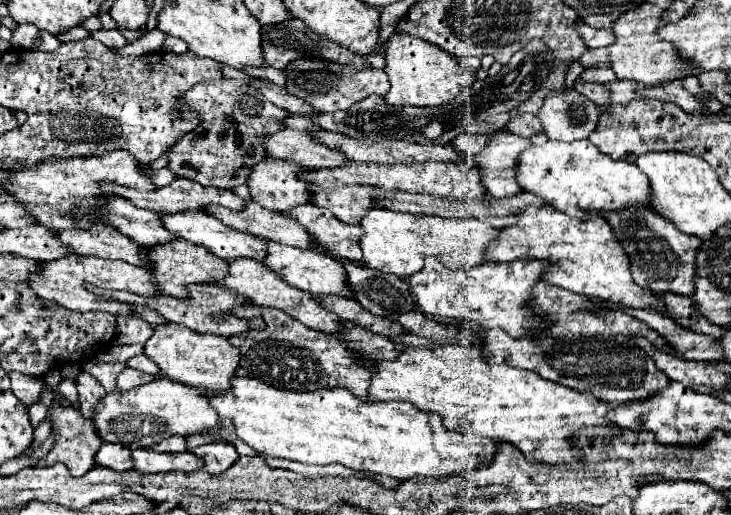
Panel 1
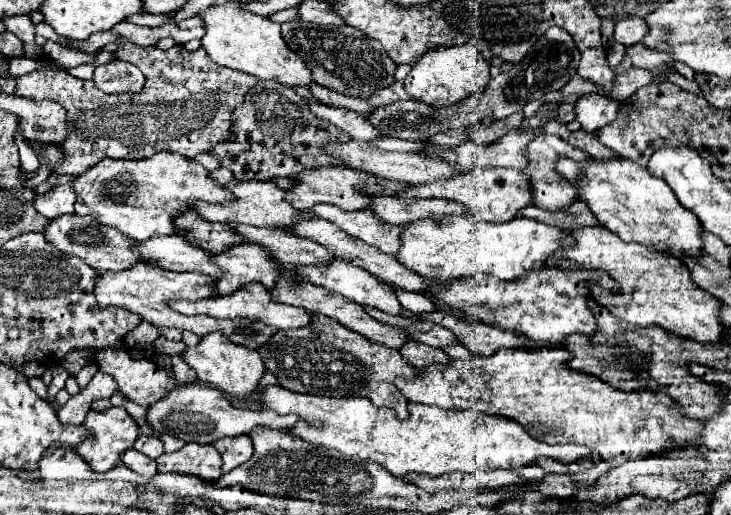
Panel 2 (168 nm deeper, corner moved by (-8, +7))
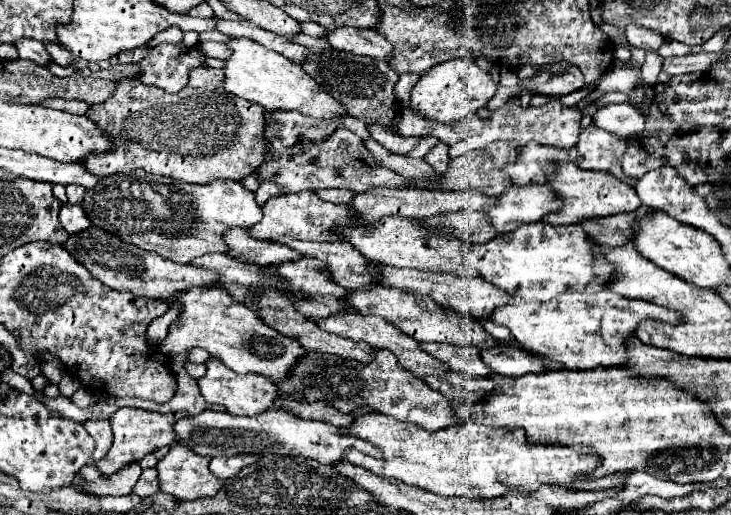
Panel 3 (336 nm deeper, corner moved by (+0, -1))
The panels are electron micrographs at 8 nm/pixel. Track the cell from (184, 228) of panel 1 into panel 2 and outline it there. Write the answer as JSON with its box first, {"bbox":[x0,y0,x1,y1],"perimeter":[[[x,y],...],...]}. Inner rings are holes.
{"bbox":[234,226,332,266],"perimeter":[[[234,226],[236,234],[242,234],[246,242],[266,246],[282,266],[296,266],[296,264],[328,264],[332,254],[310,240],[296,238],[282,228],[256,228],[256,226]]]}

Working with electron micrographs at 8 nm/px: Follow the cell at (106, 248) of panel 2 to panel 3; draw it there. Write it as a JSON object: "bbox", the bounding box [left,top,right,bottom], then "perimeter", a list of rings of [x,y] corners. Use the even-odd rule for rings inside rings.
{"bbox":[64,226,218,300],"perimeter":[[[96,226],[70,236],[64,246],[102,284],[110,286],[112,290],[132,292],[132,294],[138,294],[138,296],[144,296],[150,300],[174,298],[174,294],[180,294],[182,290],[190,290],[190,286],[212,288],[218,284],[218,274],[214,274],[214,270],[202,270],[200,266],[172,262],[154,252],[146,252],[134,244],[122,242],[118,236],[114,236],[102,228],[96,228]]]}

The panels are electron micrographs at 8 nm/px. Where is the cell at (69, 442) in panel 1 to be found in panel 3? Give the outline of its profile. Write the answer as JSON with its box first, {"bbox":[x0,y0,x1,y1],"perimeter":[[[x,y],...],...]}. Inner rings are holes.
{"bbox":[96,408,188,476],"perimeter":[[[120,408],[110,418],[110,426],[114,432],[114,444],[108,456],[102,462],[96,462],[96,468],[108,476],[132,462],[140,462],[146,454],[152,454],[154,450],[162,446],[172,446],[174,442],[178,442],[178,436],[174,434],[174,422],[186,416],[188,414],[182,414],[182,412],[158,414],[158,412],[146,412],[146,410],[136,410],[136,408]]]}

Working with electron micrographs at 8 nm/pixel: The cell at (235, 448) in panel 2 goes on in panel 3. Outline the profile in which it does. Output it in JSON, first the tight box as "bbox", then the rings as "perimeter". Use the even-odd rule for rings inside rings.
{"bbox":[210,454,258,480],"perimeter":[[[242,454],[242,456],[216,456],[210,462],[210,470],[212,470],[214,476],[226,480],[226,478],[236,476],[242,468],[246,468],[254,462],[258,462],[258,456],[248,456],[248,454]]]}

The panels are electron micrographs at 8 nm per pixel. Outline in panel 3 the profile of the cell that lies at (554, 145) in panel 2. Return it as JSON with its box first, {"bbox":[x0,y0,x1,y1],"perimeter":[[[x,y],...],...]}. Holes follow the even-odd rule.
{"bbox":[544,162,640,224],"perimeter":[[[564,162],[562,166],[550,164],[550,182],[558,194],[562,194],[564,208],[558,214],[548,214],[544,222],[550,224],[578,224],[586,218],[604,218],[620,212],[634,212],[640,208],[640,198],[634,190],[634,186],[622,182],[620,178],[614,178],[610,172],[602,170],[582,170],[574,162]]]}

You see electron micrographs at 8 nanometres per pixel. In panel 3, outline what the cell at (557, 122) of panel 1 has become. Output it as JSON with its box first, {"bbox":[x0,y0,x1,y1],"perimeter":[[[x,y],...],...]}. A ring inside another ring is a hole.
{"bbox":[592,104,644,140],"perimeter":[[[610,104],[602,106],[594,116],[592,124],[616,134],[622,140],[634,138],[634,134],[642,134],[644,130],[644,114],[636,110],[632,104]]]}

